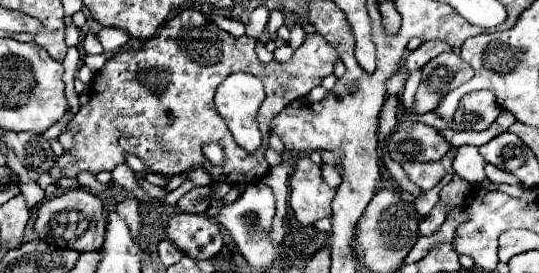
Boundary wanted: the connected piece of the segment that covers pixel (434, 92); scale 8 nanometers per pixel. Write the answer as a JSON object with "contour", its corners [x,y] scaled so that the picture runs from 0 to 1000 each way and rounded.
{"contour":[[[824,190],[801,212],[783,249],[783,300],[768,352],[764,403],[772,418],[790,418],[809,403],[813,374],[853,308],[868,300],[879,278],[876,242],[868,242],[853,205],[842,190]]]}

